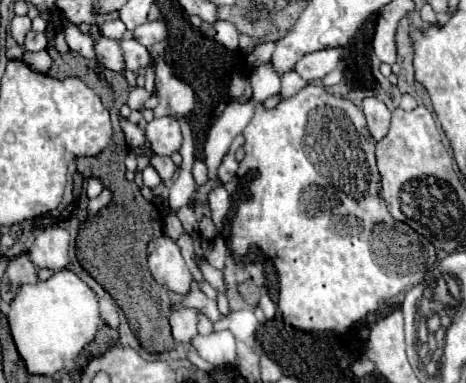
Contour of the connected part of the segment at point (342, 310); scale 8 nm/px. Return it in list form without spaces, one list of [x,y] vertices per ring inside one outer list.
[[[306,85],[292,99],[280,101],[272,111],[262,111],[262,107],[256,107],[256,113],[254,113],[252,121],[244,129],[244,137],[246,137],[246,143],[244,143],[246,155],[240,161],[238,177],[246,177],[248,173],[254,173],[254,177],[250,177],[250,181],[248,181],[248,197],[238,201],[236,215],[232,219],[232,231],[230,231],[228,246],[236,259],[242,259],[246,255],[246,249],[252,249],[252,247],[258,247],[267,258],[274,259],[274,265],[276,265],[276,271],[278,271],[278,277],[280,277],[278,309],[282,311],[286,323],[304,331],[346,333],[358,321],[362,321],[368,313],[372,313],[372,311],[376,311],[376,309],[385,305],[387,300],[389,301],[396,297],[398,293],[402,293],[402,291],[406,291],[406,289],[424,281],[426,271],[430,271],[430,267],[436,263],[436,247],[426,237],[422,237],[412,227],[408,227],[406,223],[400,223],[400,221],[392,219],[392,215],[388,213],[386,203],[380,197],[380,175],[378,175],[376,157],[374,157],[376,141],[368,131],[368,125],[366,125],[366,119],[364,119],[364,113],[360,111],[360,107],[356,107],[348,99],[334,97],[334,95],[326,93],[322,85]]]

